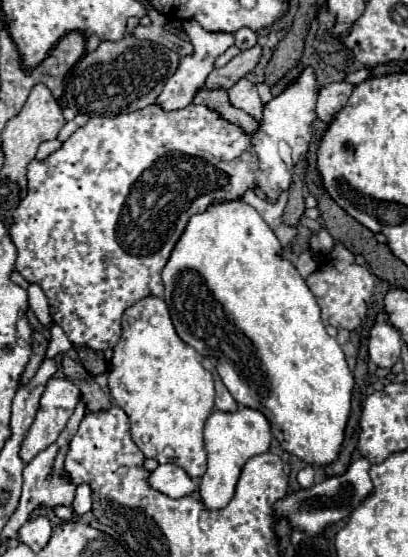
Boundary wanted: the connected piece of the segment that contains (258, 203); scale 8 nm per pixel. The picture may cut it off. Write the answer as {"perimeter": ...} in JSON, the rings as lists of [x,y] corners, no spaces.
{"perimeter":[[[247,190],[247,194],[243,194],[241,200],[251,204],[271,228],[277,228],[281,224],[281,214],[283,214],[283,208],[287,204],[287,192],[283,192],[281,198],[277,198],[275,202],[271,202],[255,196],[253,190]]]}

